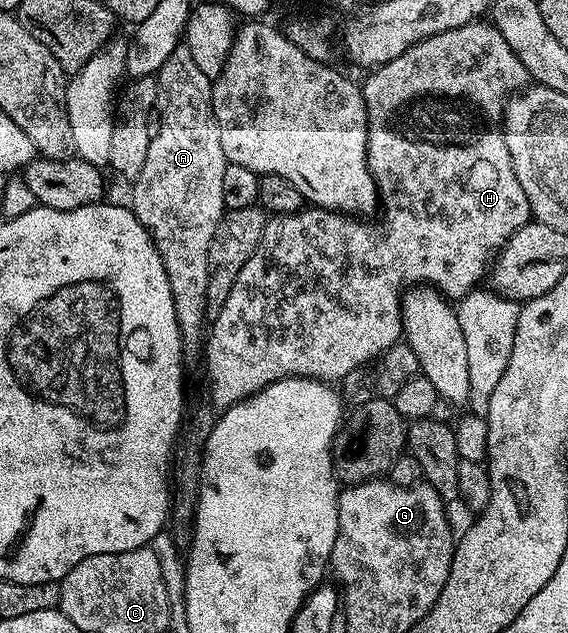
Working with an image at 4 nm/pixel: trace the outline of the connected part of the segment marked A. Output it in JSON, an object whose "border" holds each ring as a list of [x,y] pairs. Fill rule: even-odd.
{"border":[[[179,43],[175,50],[168,55],[168,59],[164,59],[164,67],[160,67],[160,71],[156,75],[158,79],[158,103],[156,106],[157,116],[160,118],[157,129],[153,130],[150,138],[150,146],[148,147],[148,155],[144,155],[144,167],[140,171],[140,175],[133,182],[134,185],[134,205],[132,212],[136,215],[139,226],[146,230],[147,238],[152,242],[154,252],[160,255],[162,260],[162,269],[168,271],[168,287],[170,288],[170,303],[176,311],[176,323],[180,334],[180,353],[183,358],[199,356],[200,350],[204,345],[204,326],[208,321],[208,310],[206,307],[206,292],[208,291],[208,247],[212,247],[212,235],[216,235],[216,227],[222,222],[223,213],[227,212],[224,203],[224,167],[228,164],[224,151],[220,147],[220,131],[218,124],[214,118],[214,108],[212,107],[212,78],[204,75],[204,71],[200,71],[200,67],[196,67],[196,63],[192,60],[192,51],[188,51],[188,47],[184,43]]]}

